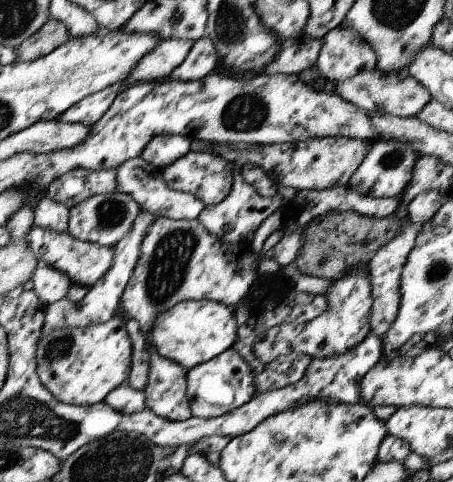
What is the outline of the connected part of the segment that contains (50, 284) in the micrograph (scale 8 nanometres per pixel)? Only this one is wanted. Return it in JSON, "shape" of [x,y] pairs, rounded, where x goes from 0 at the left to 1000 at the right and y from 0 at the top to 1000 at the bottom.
{"shape":[[[86,544],[71,573],[75,604],[102,633],[143,620],[157,598],[155,577],[115,552]]]}

